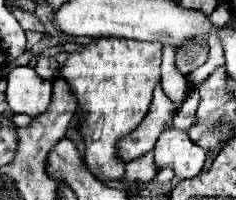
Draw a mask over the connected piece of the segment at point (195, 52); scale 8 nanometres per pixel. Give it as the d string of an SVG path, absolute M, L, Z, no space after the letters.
M193 42L193 46L187 44L179 50L175 50L175 66L183 76L191 74L205 60L207 60L207 44L199 42L199 46L197 46L197 42Z

